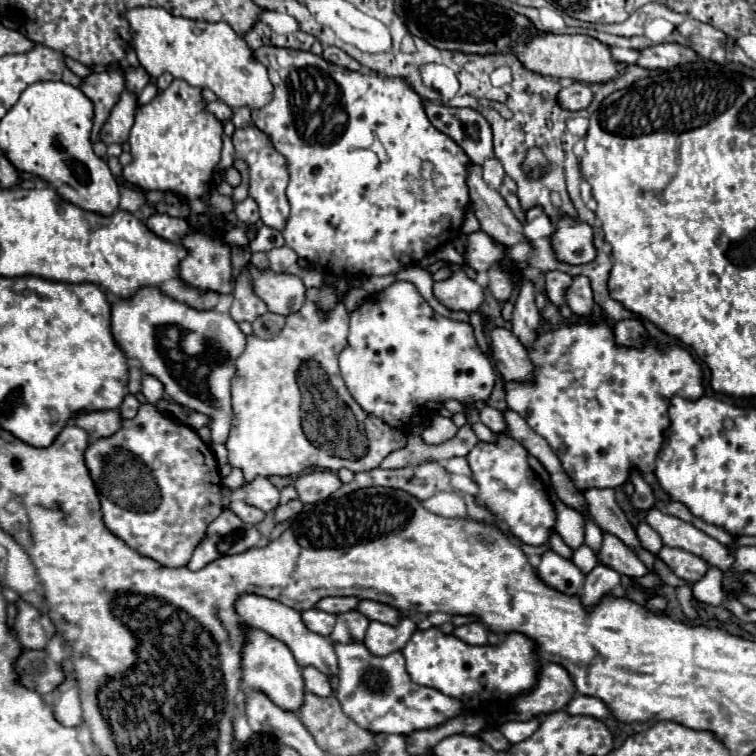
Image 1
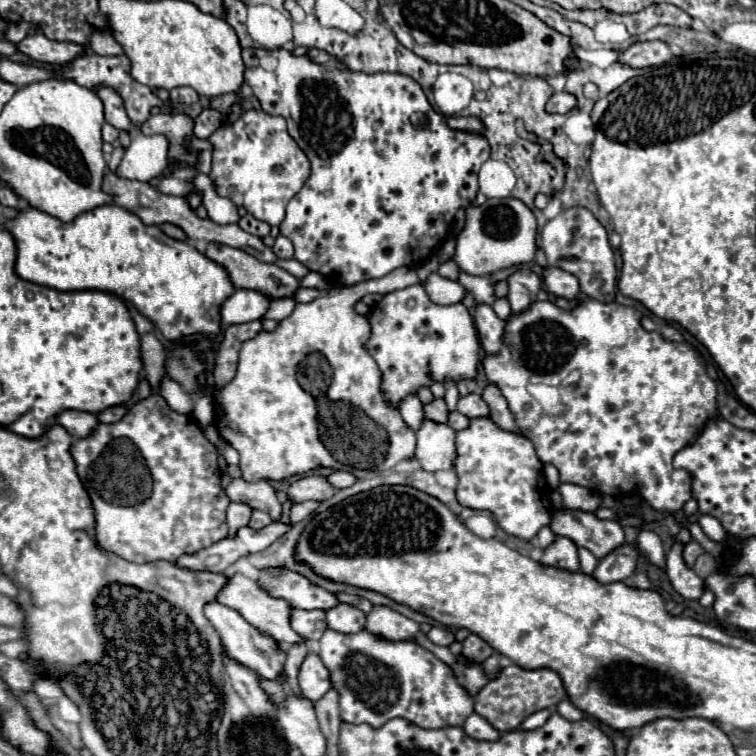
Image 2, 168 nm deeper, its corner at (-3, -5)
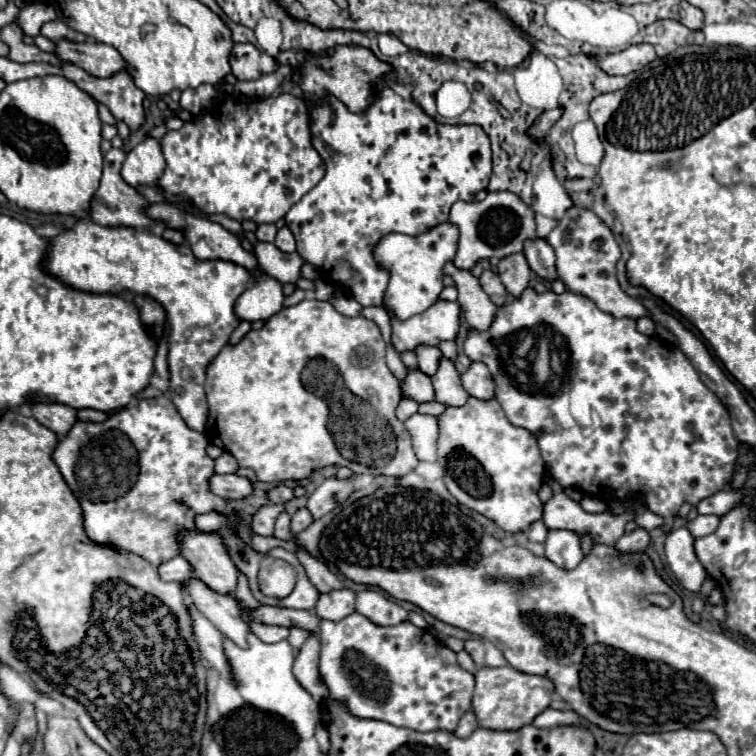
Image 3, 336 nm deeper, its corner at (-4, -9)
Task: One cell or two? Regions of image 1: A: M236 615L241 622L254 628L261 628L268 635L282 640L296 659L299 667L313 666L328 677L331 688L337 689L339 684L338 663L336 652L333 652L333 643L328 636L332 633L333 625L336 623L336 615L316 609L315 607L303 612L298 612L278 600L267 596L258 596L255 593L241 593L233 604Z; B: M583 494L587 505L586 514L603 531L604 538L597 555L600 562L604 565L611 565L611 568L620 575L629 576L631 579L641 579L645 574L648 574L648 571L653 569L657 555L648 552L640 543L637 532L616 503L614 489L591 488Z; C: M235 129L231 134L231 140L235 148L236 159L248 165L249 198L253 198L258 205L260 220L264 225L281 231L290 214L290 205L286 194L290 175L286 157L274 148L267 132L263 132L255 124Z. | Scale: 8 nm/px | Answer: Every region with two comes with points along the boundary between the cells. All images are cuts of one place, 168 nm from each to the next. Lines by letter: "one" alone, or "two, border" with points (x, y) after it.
A: two, border (301, 612), (300, 619), (304, 625), (309, 630), (327, 638)
B: two, border (603, 531), (609, 531), (617, 535), (649, 570)
C: one

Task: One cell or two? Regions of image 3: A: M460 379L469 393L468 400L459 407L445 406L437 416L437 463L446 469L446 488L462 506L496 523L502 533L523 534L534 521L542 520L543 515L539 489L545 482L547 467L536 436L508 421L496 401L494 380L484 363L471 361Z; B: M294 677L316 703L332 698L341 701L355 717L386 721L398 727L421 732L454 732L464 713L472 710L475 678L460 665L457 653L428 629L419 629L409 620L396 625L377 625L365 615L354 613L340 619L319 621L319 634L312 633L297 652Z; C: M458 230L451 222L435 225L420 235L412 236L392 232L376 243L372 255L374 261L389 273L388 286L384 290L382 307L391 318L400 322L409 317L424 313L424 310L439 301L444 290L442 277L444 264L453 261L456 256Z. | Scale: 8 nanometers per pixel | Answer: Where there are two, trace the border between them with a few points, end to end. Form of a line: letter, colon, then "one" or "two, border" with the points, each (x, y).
A: two, border (469, 396), (475, 396), (478, 399), (494, 398)
B: two, border (318, 634), (318, 670), (321, 680), (327, 688), (329, 697)
C: one

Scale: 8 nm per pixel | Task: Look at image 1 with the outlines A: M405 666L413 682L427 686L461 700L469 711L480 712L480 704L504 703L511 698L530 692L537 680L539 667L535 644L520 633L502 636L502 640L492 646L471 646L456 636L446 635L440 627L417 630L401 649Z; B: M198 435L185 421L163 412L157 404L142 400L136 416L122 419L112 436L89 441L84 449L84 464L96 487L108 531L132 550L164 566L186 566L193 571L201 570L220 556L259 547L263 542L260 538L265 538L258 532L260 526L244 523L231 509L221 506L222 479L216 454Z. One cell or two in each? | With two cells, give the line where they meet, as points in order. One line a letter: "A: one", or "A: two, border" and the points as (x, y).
A: one
B: two, border (223, 509), (207, 526), (204, 536), (193, 550), (186, 565)

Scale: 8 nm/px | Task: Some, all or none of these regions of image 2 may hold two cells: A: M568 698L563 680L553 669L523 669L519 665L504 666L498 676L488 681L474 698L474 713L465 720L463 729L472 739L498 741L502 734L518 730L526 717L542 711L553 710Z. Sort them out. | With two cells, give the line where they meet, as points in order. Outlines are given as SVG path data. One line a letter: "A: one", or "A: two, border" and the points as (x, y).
A: two, border (474, 713), (478, 713), (502, 733)

